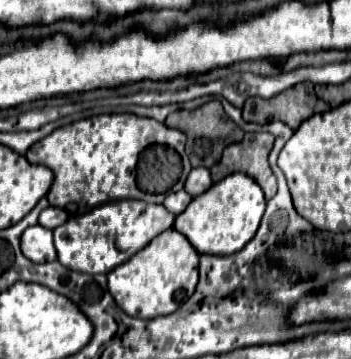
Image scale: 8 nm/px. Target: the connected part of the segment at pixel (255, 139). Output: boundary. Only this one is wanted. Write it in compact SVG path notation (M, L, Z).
M251 132L245 134L241 142L229 144L221 160L211 168L213 182L219 182L227 174L243 172L251 176L263 190L265 198L271 200L277 192L277 180L269 168L267 154L273 148L273 136L269 132Z

